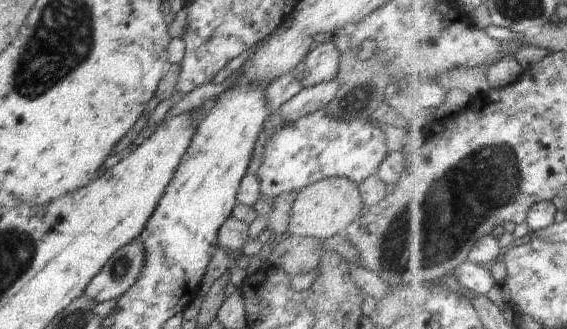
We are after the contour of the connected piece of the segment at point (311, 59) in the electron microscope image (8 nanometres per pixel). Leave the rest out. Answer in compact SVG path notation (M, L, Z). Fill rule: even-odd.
M333 38L310 50L296 68L296 78L302 88L332 81L339 69L340 55L334 47Z

